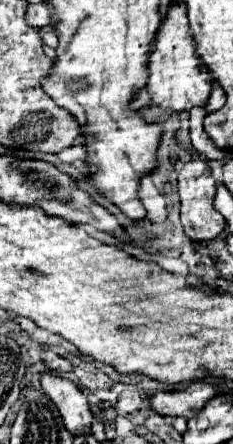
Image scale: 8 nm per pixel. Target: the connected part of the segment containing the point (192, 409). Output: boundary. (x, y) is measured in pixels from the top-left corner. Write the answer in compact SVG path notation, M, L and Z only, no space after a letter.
M194 381L182 391L156 391L150 395L150 405L160 415L182 415L186 419L196 417L206 401L216 395L216 387L204 381Z

